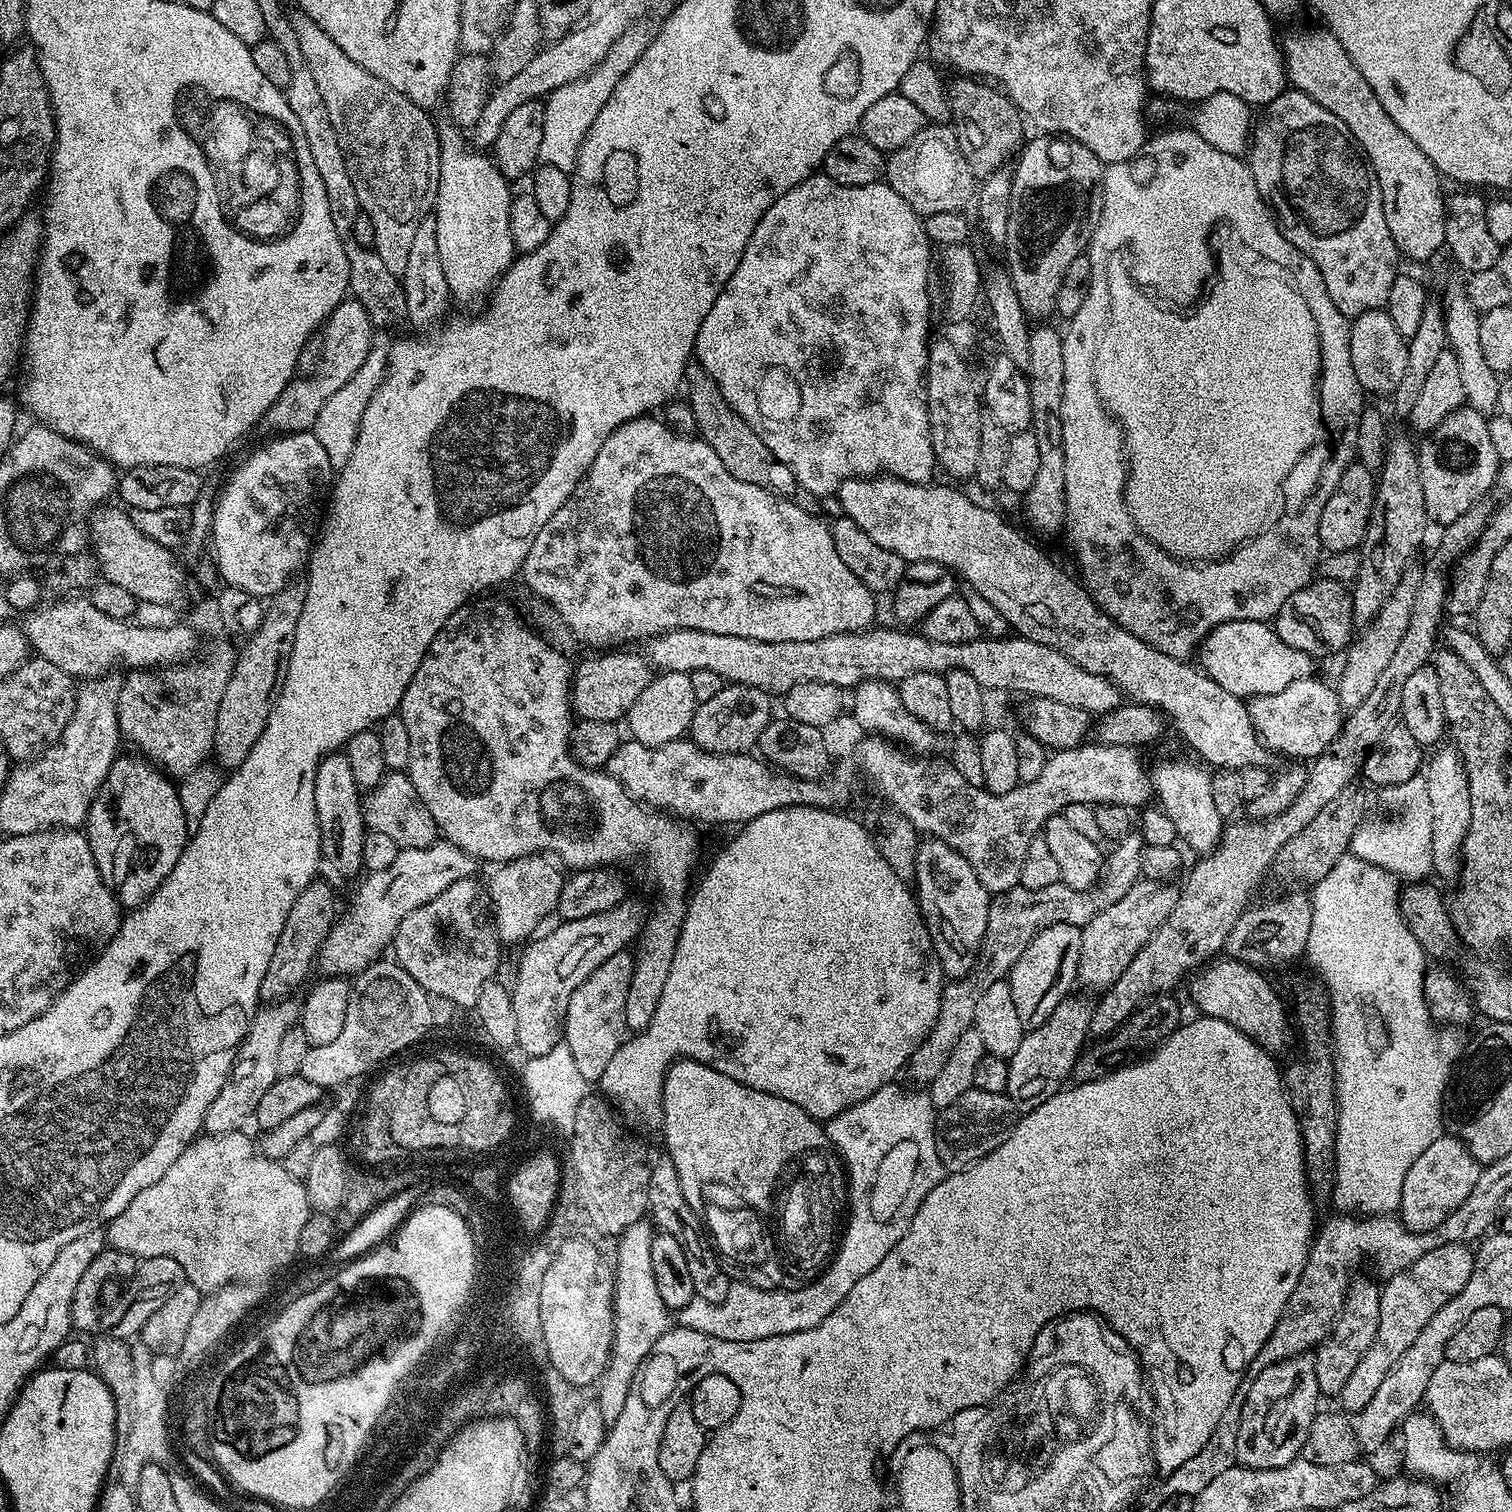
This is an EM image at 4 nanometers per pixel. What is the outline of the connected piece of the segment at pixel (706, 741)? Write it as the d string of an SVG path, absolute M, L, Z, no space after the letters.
M729 683L710 702L697 704L696 713L692 719L690 738L699 748L707 752L722 754L748 754L756 748L762 730L774 718L772 712L773 697L754 686Z

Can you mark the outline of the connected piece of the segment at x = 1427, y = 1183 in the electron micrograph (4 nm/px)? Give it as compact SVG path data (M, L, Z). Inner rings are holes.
M1441 1134L1422 1155L1402 1182L1402 1198L1398 1209L1398 1219L1412 1232L1428 1232L1444 1221L1451 1212L1466 1202L1470 1190L1478 1182L1482 1166L1466 1150L1466 1146L1457 1136Z

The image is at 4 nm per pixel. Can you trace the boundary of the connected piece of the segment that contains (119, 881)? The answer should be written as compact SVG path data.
M117 755L103 786L92 799L86 821L86 835L94 862L106 886L114 893L119 904L131 910L146 903L154 890L158 890L158 886L162 886L165 878L172 873L182 850L188 845L190 833L186 826L186 814L182 810L179 787L143 755L124 755Z

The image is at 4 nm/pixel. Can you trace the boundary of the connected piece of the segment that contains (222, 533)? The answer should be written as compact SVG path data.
M311 430L268 439L272 440L258 445L229 474L220 497L214 500L210 533L219 579L227 587L261 598L277 596L295 577L292 575L305 567L322 505L334 483L330 458Z

